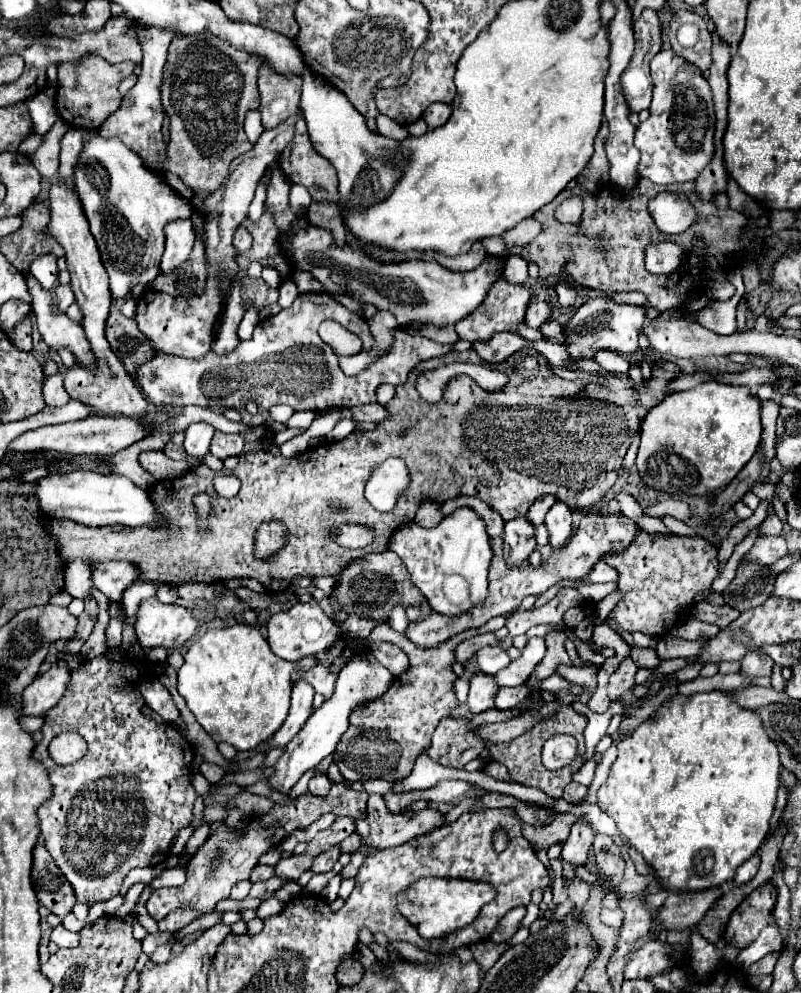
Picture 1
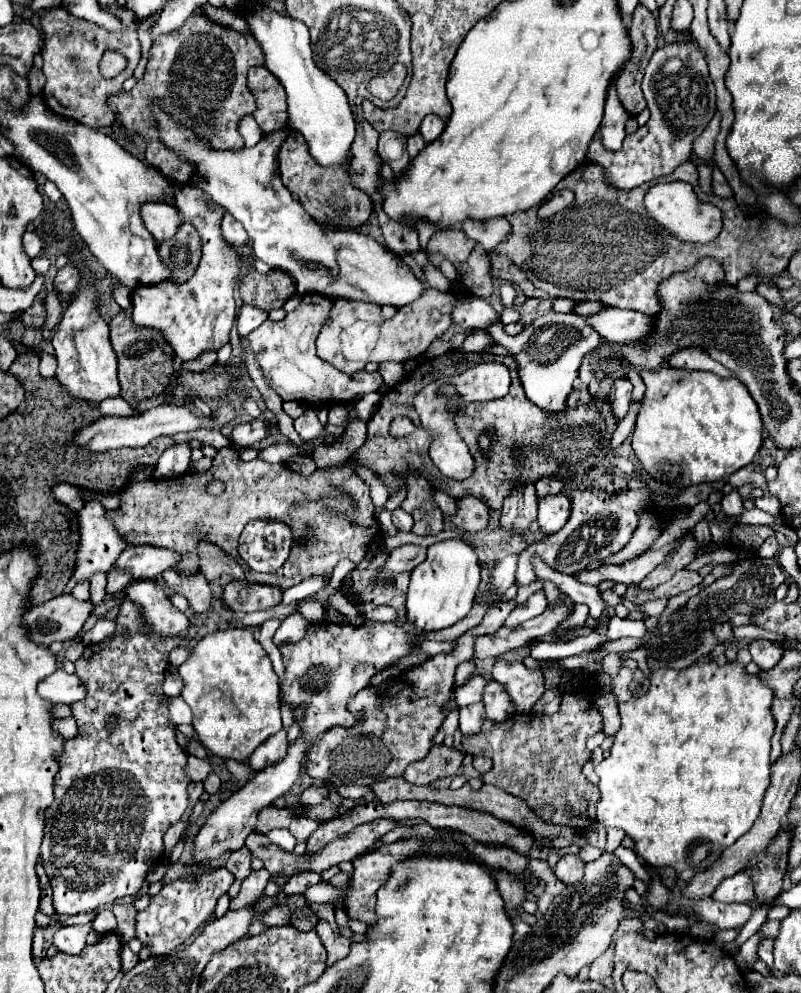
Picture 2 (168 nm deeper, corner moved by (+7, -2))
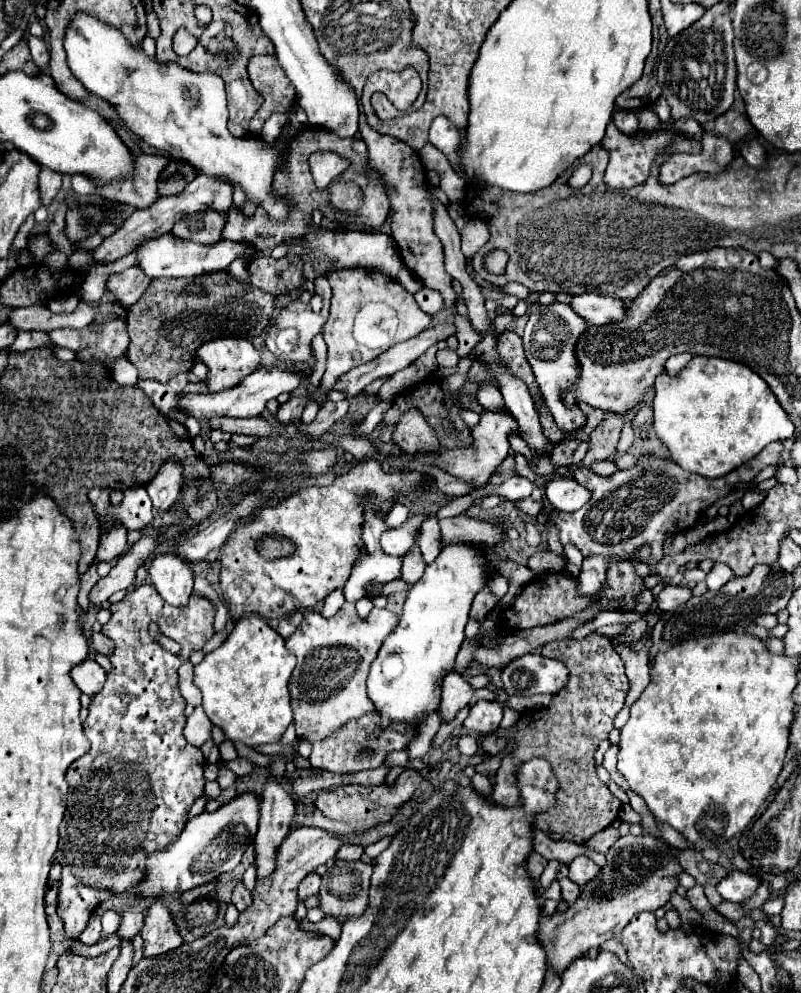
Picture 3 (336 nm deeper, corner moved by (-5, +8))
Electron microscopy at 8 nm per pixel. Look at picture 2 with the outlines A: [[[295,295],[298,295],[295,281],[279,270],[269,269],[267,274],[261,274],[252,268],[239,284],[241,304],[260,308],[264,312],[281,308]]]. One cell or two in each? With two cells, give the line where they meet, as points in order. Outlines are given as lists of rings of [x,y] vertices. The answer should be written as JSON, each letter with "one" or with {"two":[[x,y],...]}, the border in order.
{"A":"one"}

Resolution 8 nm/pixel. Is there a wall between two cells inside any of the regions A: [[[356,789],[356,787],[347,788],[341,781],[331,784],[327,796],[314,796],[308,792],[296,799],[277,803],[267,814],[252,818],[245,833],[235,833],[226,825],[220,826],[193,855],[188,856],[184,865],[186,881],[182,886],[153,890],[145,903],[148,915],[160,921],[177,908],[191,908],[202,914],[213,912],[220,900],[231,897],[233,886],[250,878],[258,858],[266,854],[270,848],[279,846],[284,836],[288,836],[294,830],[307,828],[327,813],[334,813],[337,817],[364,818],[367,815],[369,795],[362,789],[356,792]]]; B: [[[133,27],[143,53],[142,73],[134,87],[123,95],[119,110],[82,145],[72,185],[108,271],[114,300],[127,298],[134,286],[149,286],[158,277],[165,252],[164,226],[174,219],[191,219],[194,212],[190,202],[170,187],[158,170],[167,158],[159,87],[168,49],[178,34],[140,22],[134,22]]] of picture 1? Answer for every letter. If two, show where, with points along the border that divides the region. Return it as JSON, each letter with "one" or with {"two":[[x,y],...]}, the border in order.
{"A":"one","B":{"two":[[96,133],[105,137],[116,137],[125,143],[147,166],[157,169]]}}

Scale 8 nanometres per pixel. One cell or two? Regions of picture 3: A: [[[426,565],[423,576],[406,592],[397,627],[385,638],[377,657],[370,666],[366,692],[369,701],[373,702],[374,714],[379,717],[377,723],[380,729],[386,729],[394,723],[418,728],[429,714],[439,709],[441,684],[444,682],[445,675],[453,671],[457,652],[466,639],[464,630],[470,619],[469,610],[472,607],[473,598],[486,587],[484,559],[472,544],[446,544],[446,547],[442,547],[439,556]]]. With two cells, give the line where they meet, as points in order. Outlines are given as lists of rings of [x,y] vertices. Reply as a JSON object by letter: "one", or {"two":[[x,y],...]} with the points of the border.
{"A":"one"}

